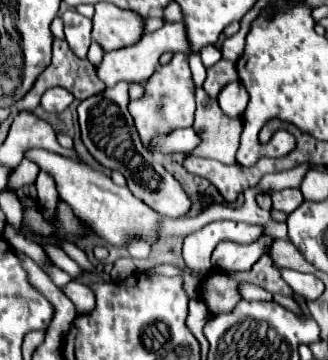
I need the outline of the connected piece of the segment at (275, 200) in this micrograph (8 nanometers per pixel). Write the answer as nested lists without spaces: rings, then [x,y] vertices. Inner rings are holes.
[[[284,189],[278,193],[272,193],[272,211],[282,211],[290,215],[302,201],[304,199],[300,189]]]

